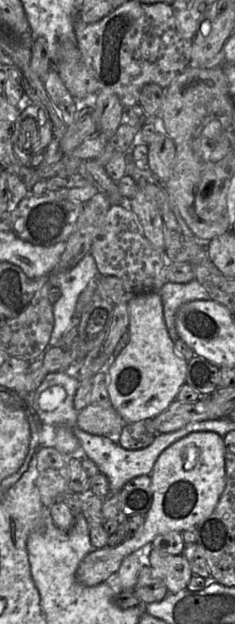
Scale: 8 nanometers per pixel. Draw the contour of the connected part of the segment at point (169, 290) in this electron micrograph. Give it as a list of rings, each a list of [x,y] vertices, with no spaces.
[[[196,279],[186,284],[166,282],[158,293],[163,303],[167,330],[173,341],[179,339],[175,326],[177,310],[186,302],[210,299],[206,289]]]

